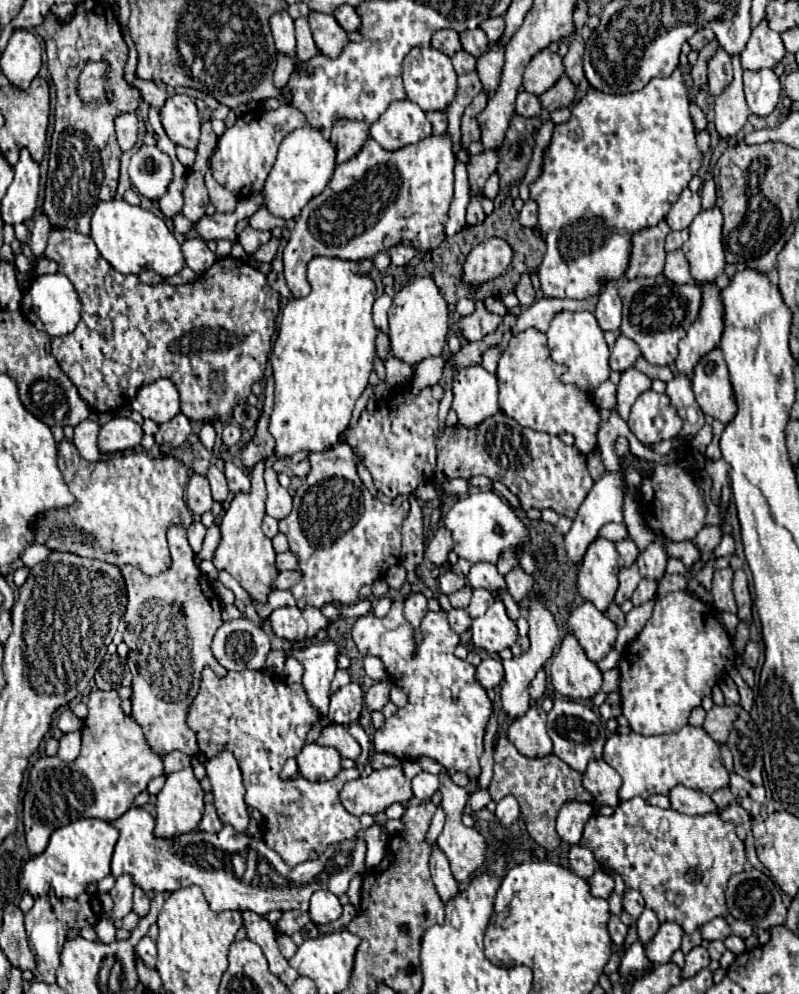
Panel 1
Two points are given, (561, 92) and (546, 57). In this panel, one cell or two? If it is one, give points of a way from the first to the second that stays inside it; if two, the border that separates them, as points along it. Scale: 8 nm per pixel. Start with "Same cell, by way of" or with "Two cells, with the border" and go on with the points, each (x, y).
Two cells, with the border (539, 97), (541, 96), (541, 94), (544, 94), (547, 90), (550, 90), (559, 81), (559, 78), (561, 78), (561, 76), (564, 75)

